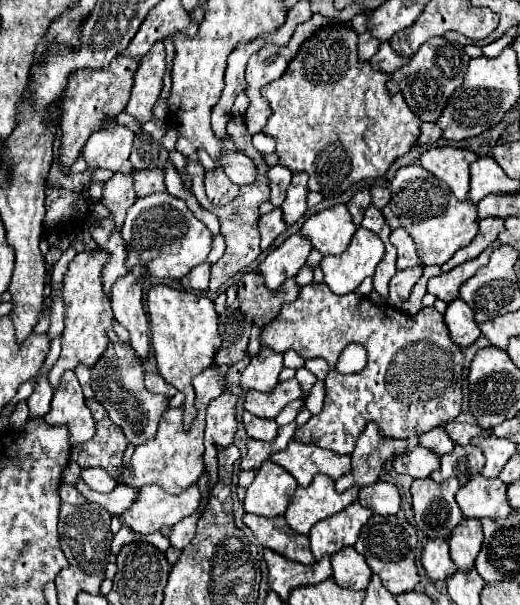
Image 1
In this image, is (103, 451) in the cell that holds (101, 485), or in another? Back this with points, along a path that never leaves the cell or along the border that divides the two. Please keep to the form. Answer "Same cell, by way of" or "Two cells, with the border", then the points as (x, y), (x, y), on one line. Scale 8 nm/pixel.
Two cells, with the border (82, 469), (101, 467), (103, 468), (103, 470), (106, 470), (111, 475), (111, 478), (114, 478), (116, 480), (116, 483)

